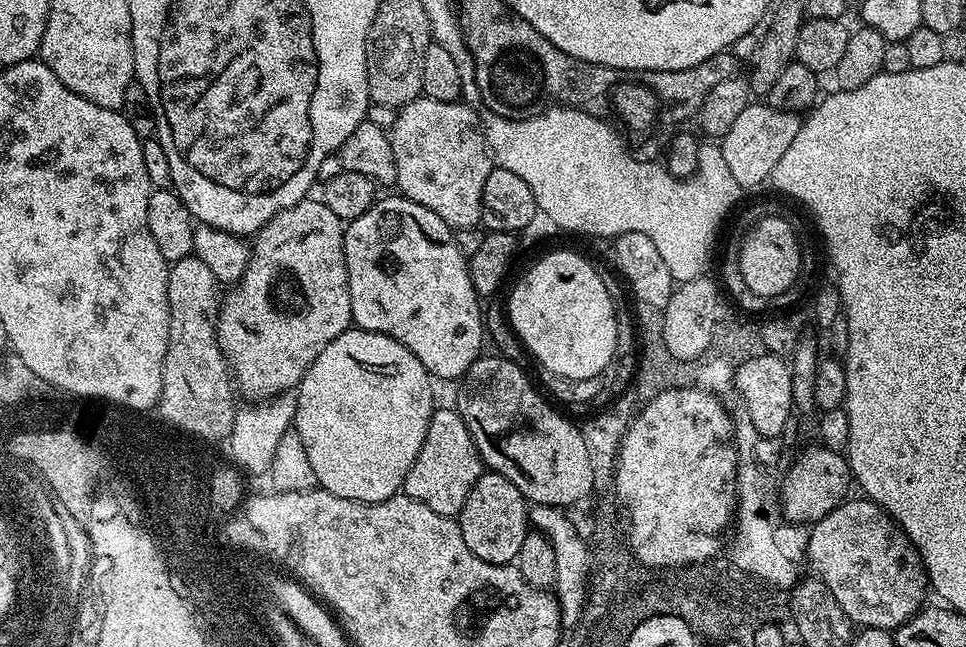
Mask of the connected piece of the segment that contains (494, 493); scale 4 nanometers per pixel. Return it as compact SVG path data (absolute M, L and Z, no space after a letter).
M491 470L481 471L458 517L466 546L470 546L482 562L512 564L519 557L522 542L530 535L528 509L524 495L518 486L514 486L514 482Z

